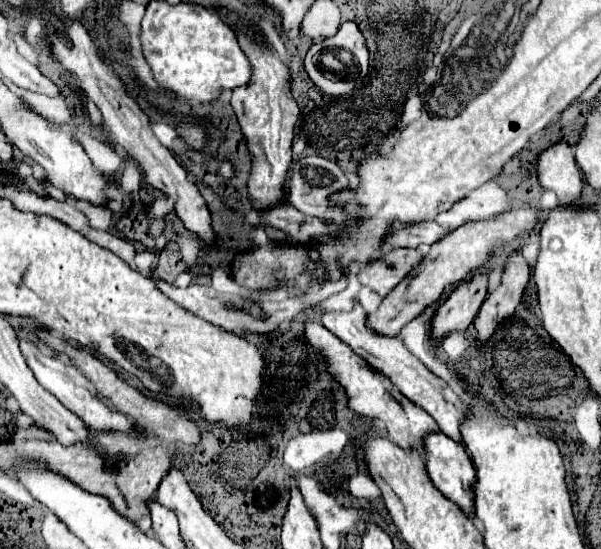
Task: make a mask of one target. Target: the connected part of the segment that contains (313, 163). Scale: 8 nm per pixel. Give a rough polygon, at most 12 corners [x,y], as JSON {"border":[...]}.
{"border":[[301,157],[287,201],[321,221],[353,223],[327,197],[349,187],[329,159]]}

